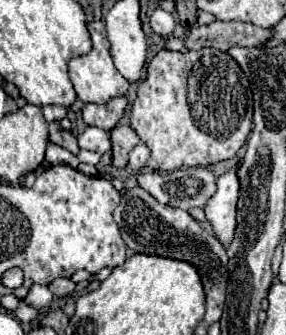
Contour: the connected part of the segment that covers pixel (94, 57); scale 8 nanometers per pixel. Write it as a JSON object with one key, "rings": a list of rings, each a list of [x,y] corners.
{"rings":[[[98,20],[98,22],[90,22],[88,24],[88,32],[90,32],[90,38],[92,38],[92,50],[88,54],[82,54],[82,56],[76,56],[68,62],[68,76],[70,76],[70,82],[76,90],[76,96],[82,100],[82,102],[96,102],[96,104],[104,104],[108,102],[110,98],[116,98],[116,96],[124,96],[126,90],[128,90],[128,80],[114,68],[112,64],[112,58],[108,54],[108,40],[106,40],[106,28],[104,28],[104,22]]]}

